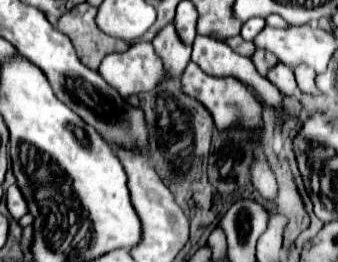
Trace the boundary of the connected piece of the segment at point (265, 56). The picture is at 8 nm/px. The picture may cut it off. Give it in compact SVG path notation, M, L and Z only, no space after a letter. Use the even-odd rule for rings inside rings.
M256 50L256 54L252 56L252 62L254 62L254 66L256 66L258 74L266 78L268 70L270 70L270 68L274 68L280 60L278 60L274 54L268 54L266 50Z

